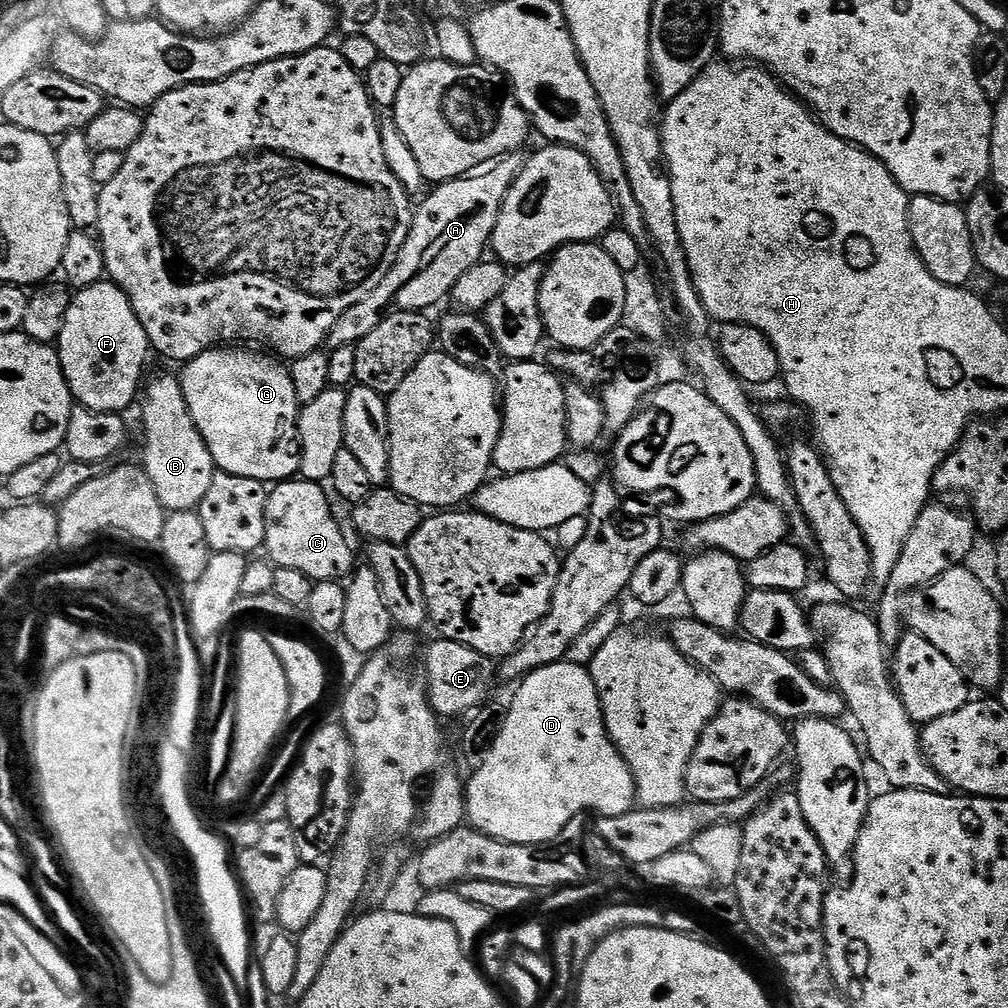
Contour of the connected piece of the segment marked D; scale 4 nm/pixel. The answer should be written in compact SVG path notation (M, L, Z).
M561 662L551 664L545 668L539 668L525 676L519 681L516 693L512 696L512 704L507 705L508 713L506 714L506 722L502 726L502 730L498 734L498 738L494 738L494 746L490 746L490 750L486 754L484 761L475 769L476 772L472 777L466 780L466 820L471 827L485 832L488 836L493 836L499 840L505 840L511 844L541 844L542 842L550 842L558 834L562 834L562 830L571 820L577 819L581 814L579 812L601 812L601 817L621 816L627 812L633 811L636 799L636 783L630 774L630 766L626 766L626 762L622 758L622 754L614 746L614 742L608 737L608 731L604 725L604 715L602 714L602 706L598 698L598 690L592 681L591 671L587 667L576 664Z

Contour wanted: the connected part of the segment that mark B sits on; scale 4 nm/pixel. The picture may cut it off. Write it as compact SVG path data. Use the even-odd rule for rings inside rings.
M174 375L160 376L143 393L144 396L144 473L150 478L162 506L168 512L190 512L199 509L210 478L217 472L206 442L194 424L182 386Z

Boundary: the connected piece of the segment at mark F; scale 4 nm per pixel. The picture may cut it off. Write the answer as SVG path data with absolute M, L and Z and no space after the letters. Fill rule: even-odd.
M101 282L89 288L81 288L73 295L70 310L66 310L66 322L62 326L58 351L64 377L77 405L99 412L123 413L124 408L131 406L136 391L137 396L141 391L140 375L144 372L150 345L146 330L142 330L142 322L138 322L138 314L134 314L130 306L128 295L117 284Z

